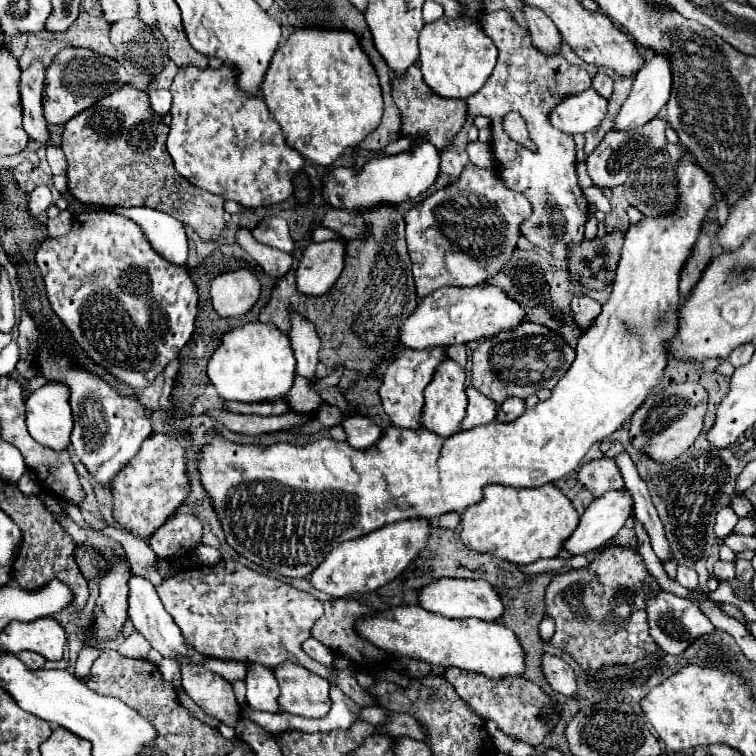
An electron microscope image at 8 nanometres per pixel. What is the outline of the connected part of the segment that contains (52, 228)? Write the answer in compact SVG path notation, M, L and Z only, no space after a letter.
M62 211L56 219L48 221L48 233L50 237L62 237L72 229L72 215L70 211Z

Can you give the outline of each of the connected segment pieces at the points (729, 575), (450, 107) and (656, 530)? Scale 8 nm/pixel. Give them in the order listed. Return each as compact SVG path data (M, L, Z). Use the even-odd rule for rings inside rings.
M716 561L714 563L714 575L718 581L730 581L736 577L736 565L728 561Z
M414 65L414 69L410 69L410 73L406 75L406 81L392 81L394 83L394 101L400 109L402 115L402 133L408 135L416 135L416 133L428 133L426 141L434 143L438 149L450 145L452 135L456 135L460 131L460 127L466 121L466 101L462 99L446 99L436 95L422 79L422 73L418 69L418 65Z
M622 451L614 457L618 469L620 469L620 475L626 483L626 489L628 493L632 495L632 501L634 501L634 517L644 525L644 529L648 531L650 535L650 543L652 543L652 549L654 553L658 555L658 559L664 563L668 559L672 559L672 553L670 553L670 545L664 537L664 529L662 529L662 521L652 505L652 499L650 499L650 493L648 493L648 487L646 483L642 481L642 477L638 475L638 469L634 465L634 461L630 459L628 451Z

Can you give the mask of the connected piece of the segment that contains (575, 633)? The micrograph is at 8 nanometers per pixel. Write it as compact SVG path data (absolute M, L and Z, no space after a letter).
M608 547L590 569L574 569L550 581L544 595L544 615L554 619L556 631L548 643L570 651L584 669L598 669L606 663L628 663L652 653L658 645L648 633L644 601L648 591L658 591L658 583L646 571L638 553L628 547Z

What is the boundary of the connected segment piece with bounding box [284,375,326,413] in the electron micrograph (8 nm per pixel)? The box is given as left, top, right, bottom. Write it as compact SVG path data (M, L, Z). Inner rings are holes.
M298 375L294 379L294 385L292 389L284 395L284 401L290 403L290 407L296 411L296 413L310 413L310 411L316 411L320 407L320 403L326 403L312 387L308 381L302 381Z

